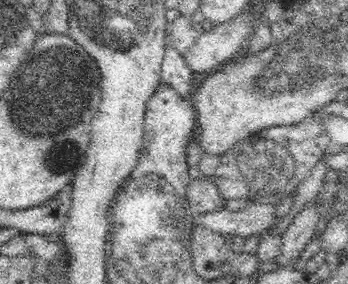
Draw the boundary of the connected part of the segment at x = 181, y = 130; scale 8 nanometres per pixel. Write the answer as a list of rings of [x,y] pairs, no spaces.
[[[160,80],[158,85],[146,104],[145,130],[140,158],[133,170],[134,180],[148,176],[148,174],[158,174],[176,188],[176,194],[182,200],[186,200],[187,187],[191,183],[188,177],[186,148],[188,148],[188,142],[191,142],[193,136],[195,110],[190,99],[180,96],[167,82]]]

